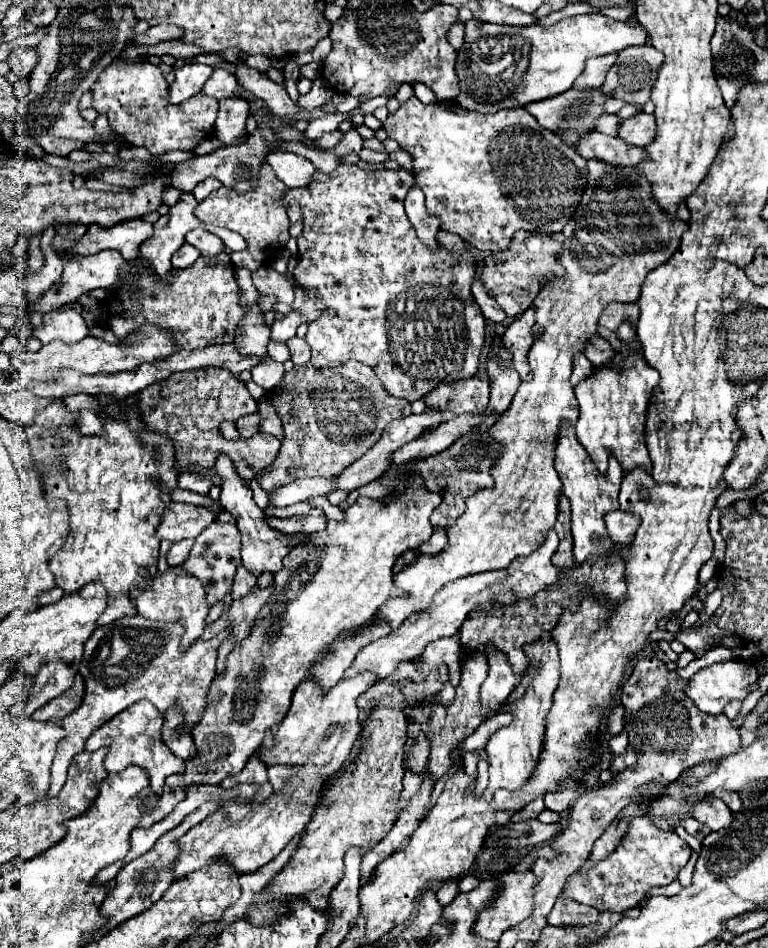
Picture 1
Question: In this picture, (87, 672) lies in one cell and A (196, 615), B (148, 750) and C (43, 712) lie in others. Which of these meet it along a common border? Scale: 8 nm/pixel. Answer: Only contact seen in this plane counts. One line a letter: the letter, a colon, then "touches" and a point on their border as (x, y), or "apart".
A: touches (171, 621)
B: touches (121, 712)
C: touches (82, 696)

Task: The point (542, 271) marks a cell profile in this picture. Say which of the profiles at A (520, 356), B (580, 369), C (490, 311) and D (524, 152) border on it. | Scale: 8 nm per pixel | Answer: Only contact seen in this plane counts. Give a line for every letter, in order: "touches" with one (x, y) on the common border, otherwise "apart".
A: touches (523, 311)
B: apart
C: touches (492, 297)
D: touches (516, 232)

